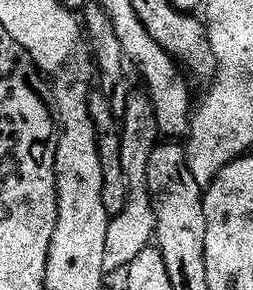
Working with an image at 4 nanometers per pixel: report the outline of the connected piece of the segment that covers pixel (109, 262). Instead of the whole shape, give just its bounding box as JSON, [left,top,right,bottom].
[105,93,161,271]

